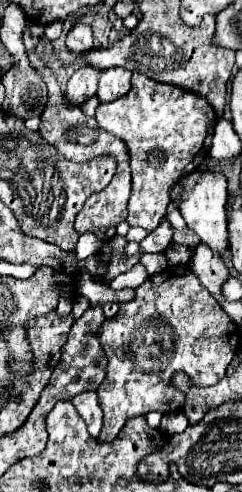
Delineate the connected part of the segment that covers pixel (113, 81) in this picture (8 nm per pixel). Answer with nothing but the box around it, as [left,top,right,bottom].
[97,69,131,103]

